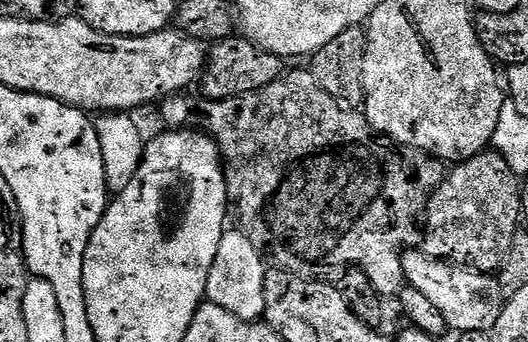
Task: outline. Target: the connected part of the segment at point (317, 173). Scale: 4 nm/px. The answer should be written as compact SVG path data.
M305 69L305 71L286 70L275 81L271 81L271 85L230 99L198 98L196 94L194 94L195 96L189 94L191 93L170 95L160 104L164 126L169 129L200 128L217 142L225 169L225 185L229 194L229 203L232 210L233 207L237 210L236 226L245 234L247 241L251 241L251 245L255 245L255 249L259 249L262 256L274 268L289 271L303 279L317 281L328 276L325 275L328 271L337 273L342 269L357 267L363 273L367 273L367 277L371 277L371 285L380 296L397 297L399 295L402 287L406 286L401 253L412 248L416 244L413 243L416 239L418 242L422 238L425 207L428 205L430 197L433 196L434 189L445 180L447 174L446 164L442 160L438 159L436 155L430 155L428 151L420 151L418 147L403 147L383 137L381 132L370 125L369 119L364 113L338 103L335 97L331 97L331 93L322 89L315 81L312 70L309 69Z

